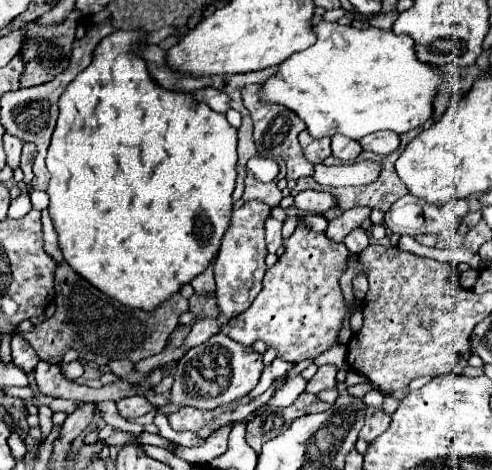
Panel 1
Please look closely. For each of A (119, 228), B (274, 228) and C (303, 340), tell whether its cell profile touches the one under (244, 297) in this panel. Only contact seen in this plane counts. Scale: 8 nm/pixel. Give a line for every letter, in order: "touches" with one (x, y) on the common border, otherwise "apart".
A: touches (224, 233)
B: touches (265, 236)
C: touches (253, 299)

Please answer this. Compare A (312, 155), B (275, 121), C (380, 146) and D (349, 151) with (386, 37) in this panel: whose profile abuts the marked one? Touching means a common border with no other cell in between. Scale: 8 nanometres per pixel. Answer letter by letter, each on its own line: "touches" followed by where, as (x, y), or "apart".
A: touches (315, 137)
B: touches (282, 106)
C: touches (379, 131)
D: touches (346, 136)

